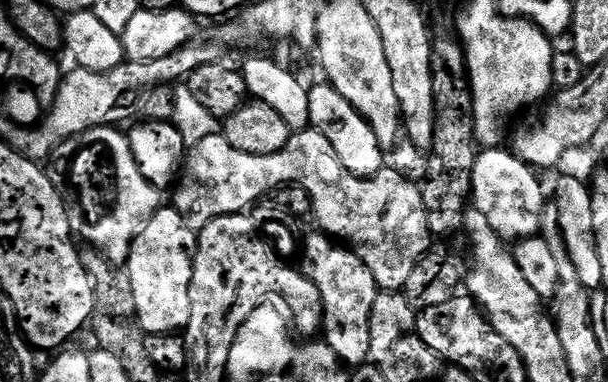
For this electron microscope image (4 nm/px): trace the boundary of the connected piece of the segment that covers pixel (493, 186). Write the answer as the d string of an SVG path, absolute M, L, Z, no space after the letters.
M487 147L480 152L475 166L471 172L471 196L474 208L489 219L489 227L508 242L514 243L524 237L534 237L540 232L543 224L543 185L538 181L536 170L532 166L526 165L523 160L515 156L514 152L503 147Z

